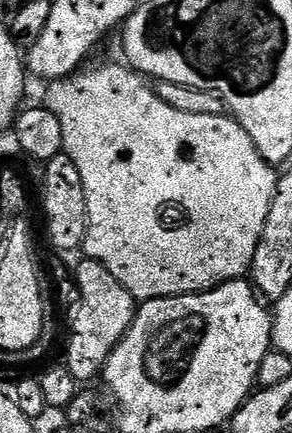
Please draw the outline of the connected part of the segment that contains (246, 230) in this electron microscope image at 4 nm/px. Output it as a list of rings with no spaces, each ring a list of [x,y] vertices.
[[[107,64],[104,68],[93,69],[92,72],[83,70],[74,78],[64,78],[46,85],[45,104],[53,114],[57,114],[57,122],[61,122],[63,152],[77,166],[81,173],[81,182],[85,186],[87,237],[83,239],[82,251],[86,259],[101,262],[101,266],[105,266],[105,270],[109,270],[109,274],[113,274],[113,278],[117,278],[117,282],[121,282],[121,286],[125,286],[125,290],[129,290],[129,294],[139,302],[156,300],[162,296],[185,296],[188,292],[206,292],[218,284],[244,279],[251,271],[253,254],[257,250],[259,239],[263,237],[265,218],[275,197],[276,169],[265,163],[257,146],[253,146],[253,138],[245,134],[238,120],[227,114],[185,114],[181,110],[173,110],[173,106],[162,100],[140,73],[120,64]]]

